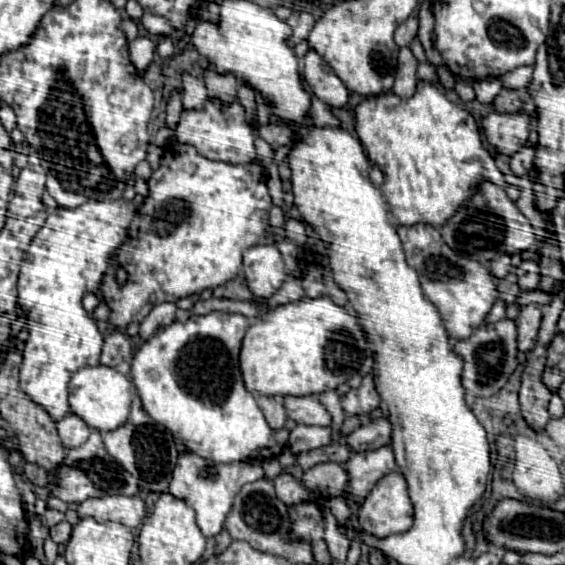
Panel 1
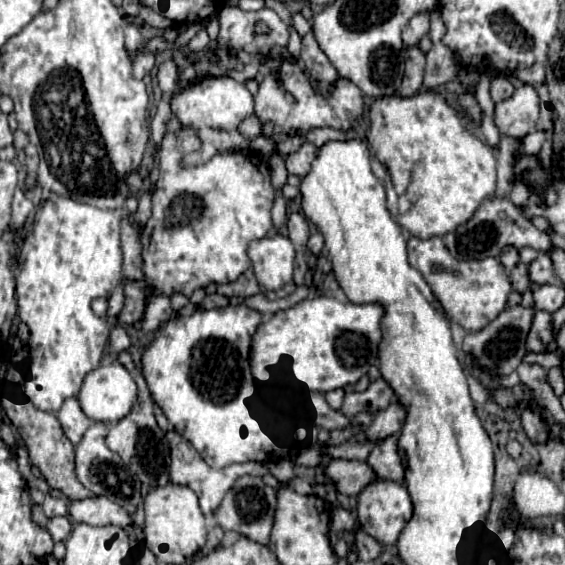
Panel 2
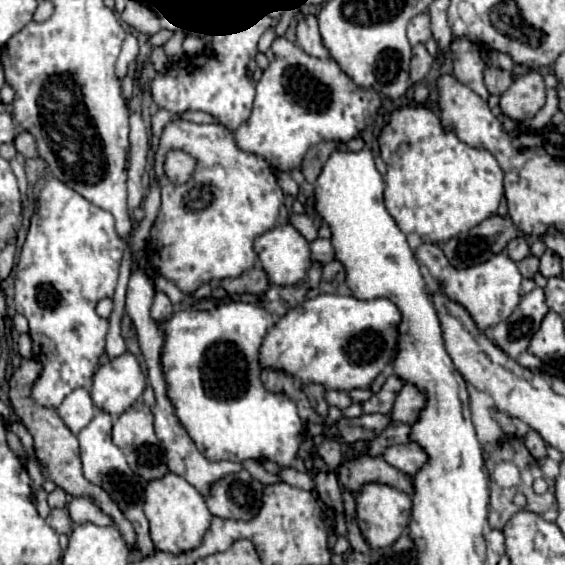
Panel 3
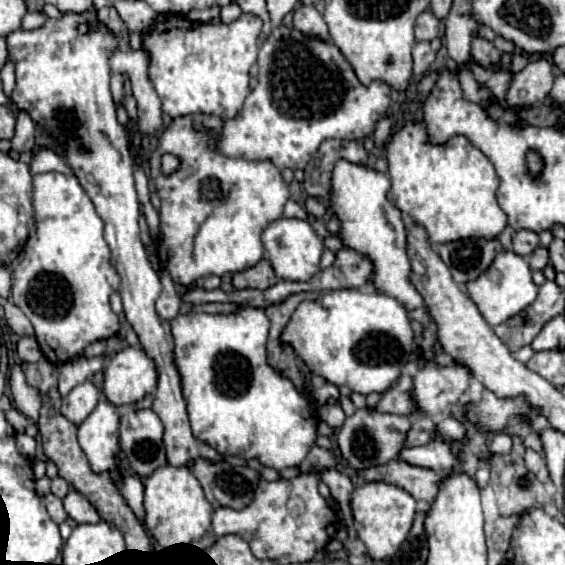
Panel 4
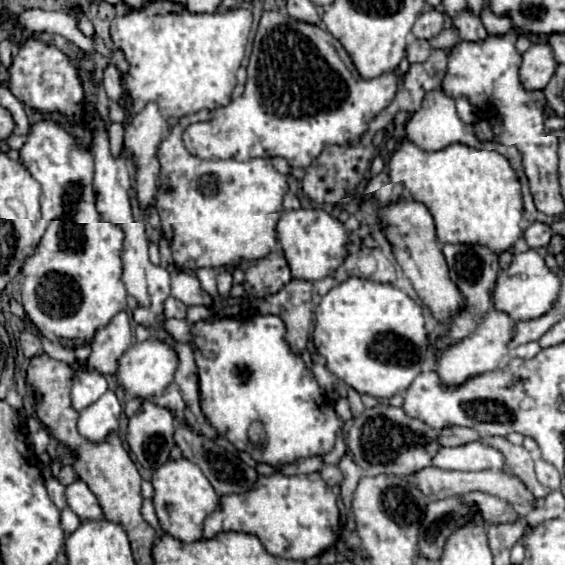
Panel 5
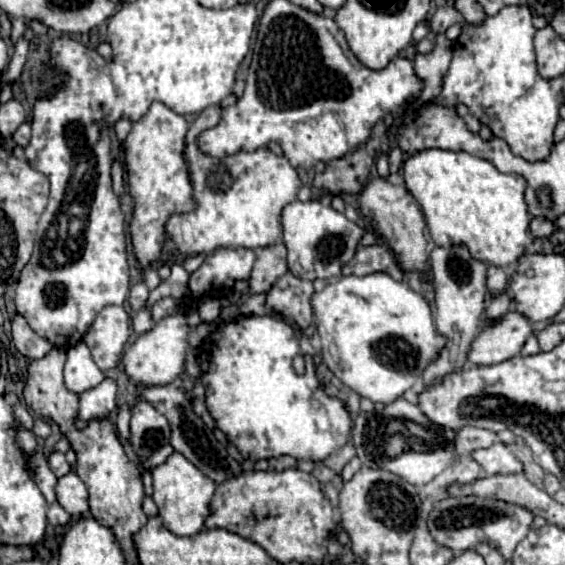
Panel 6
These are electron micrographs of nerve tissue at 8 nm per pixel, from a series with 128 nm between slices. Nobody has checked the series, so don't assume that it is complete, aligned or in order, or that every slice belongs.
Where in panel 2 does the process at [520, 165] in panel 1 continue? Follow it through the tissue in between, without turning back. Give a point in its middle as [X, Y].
[532, 144]

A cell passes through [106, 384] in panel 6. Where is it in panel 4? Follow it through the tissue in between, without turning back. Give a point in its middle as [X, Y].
[98, 435]

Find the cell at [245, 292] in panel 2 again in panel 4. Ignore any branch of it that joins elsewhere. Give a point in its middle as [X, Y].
[262, 277]

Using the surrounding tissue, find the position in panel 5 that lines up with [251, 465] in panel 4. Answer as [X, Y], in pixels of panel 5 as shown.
[257, 464]

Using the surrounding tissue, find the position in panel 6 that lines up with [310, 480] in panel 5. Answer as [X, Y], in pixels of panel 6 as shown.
[304, 481]

